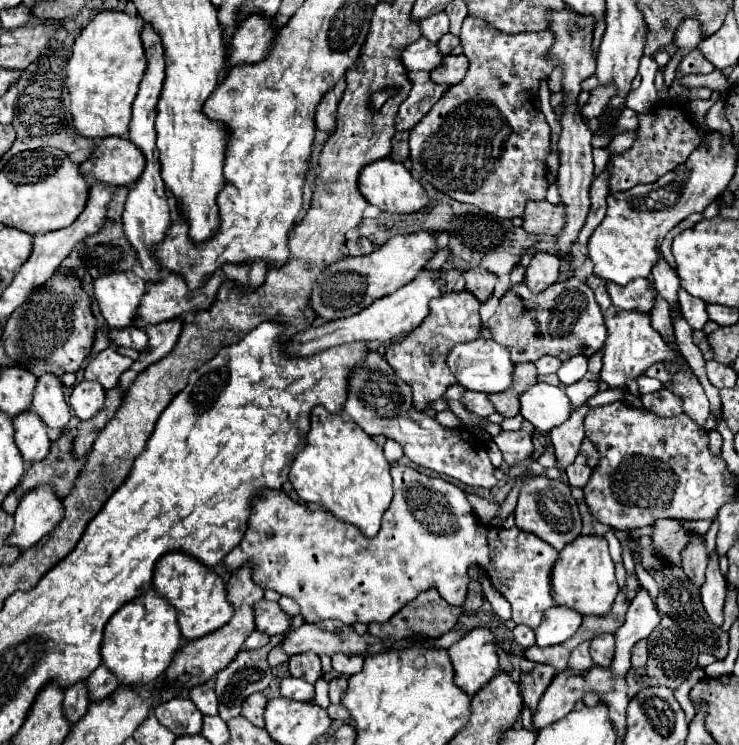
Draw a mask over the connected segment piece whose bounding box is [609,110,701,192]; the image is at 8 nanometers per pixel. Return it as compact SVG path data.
M651 110L649 114L639 114L635 144L627 152L615 154L609 160L611 192L655 182L663 174L671 172L675 166L683 164L683 160L687 160L687 156L693 152L693 148L697 148L697 144L701 144L701 136L697 134L695 126L691 126L685 110Z

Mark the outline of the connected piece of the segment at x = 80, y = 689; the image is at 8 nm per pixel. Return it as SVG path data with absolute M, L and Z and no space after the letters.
M85 682L75 684L73 688L65 690L63 714L65 714L69 724L79 722L79 718L87 712L87 706L89 706L89 698L87 698L87 692L85 692Z

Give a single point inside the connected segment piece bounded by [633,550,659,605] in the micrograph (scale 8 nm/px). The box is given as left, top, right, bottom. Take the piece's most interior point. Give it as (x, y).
(645, 579)

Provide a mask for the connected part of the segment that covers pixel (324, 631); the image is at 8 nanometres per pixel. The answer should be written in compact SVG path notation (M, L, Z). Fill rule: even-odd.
M337 620L303 624L281 642L281 648L285 648L289 656L301 652L315 652L319 656L321 654L333 656L337 652L357 654L357 656L369 654L365 638L359 636L351 626L345 626Z

